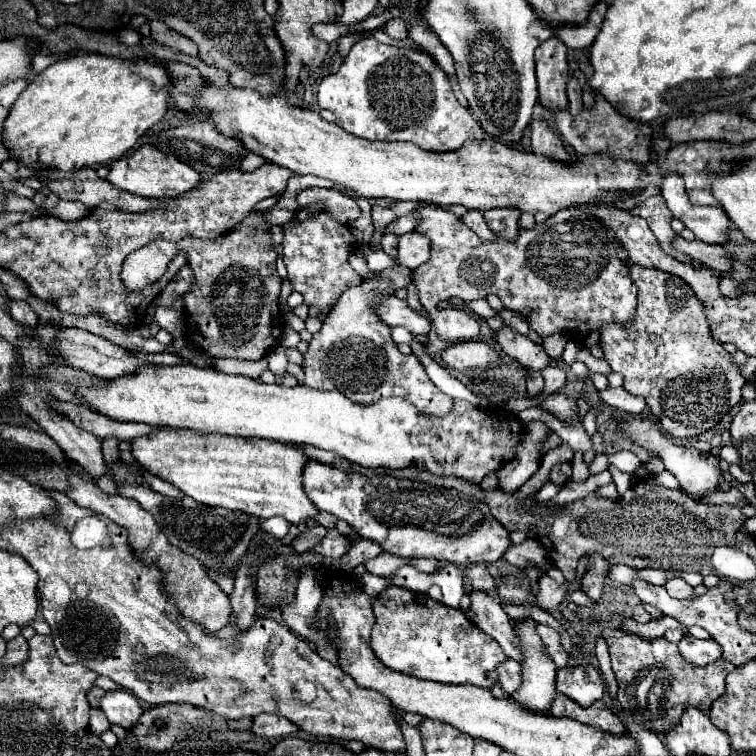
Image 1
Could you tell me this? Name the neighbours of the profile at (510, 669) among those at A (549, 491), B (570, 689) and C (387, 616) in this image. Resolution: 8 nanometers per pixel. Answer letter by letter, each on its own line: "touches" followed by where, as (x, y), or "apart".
A: apart
B: apart
C: touches (497, 670)

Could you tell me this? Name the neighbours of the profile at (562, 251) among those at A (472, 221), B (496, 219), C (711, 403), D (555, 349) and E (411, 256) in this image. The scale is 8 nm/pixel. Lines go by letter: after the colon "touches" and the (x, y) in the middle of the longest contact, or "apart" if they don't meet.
A: touches (474, 231)
B: touches (507, 238)
C: touches (635, 307)
D: touches (557, 332)
E: touches (430, 247)

